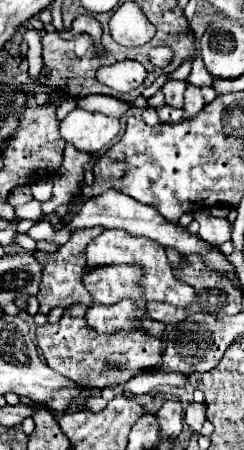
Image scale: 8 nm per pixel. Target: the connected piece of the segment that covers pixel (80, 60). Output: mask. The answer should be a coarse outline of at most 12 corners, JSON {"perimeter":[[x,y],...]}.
{"perimeter":[[79,33],[43,37],[43,85],[75,99],[111,89],[95,79],[105,55]]}

